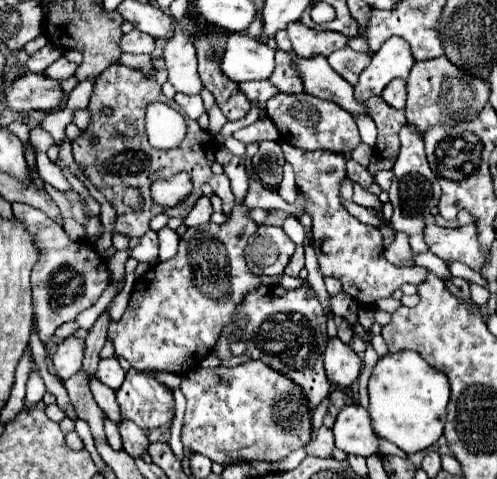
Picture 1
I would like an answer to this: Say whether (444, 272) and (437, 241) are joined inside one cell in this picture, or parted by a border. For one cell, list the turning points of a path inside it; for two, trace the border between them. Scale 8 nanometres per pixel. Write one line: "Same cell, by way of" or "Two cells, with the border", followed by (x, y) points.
Two cells, with the border (429, 250), (432, 253), (434, 253), (434, 255), (440, 257), (442, 261), (445, 261), (448, 264)

